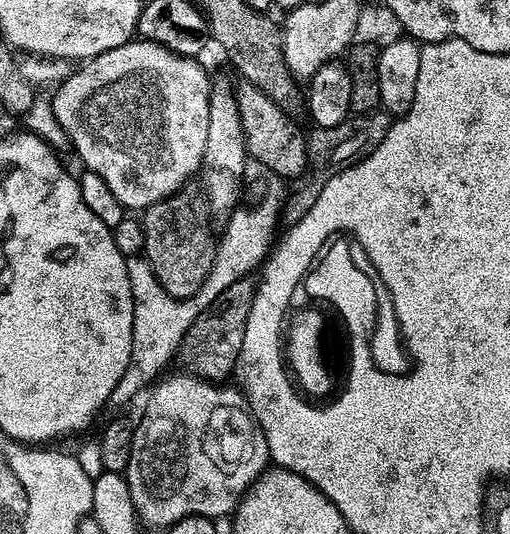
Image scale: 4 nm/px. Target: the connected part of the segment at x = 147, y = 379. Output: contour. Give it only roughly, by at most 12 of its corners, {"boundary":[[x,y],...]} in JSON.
{"boundary":[[127,259],[132,358],[110,404],[136,399],[167,371],[194,320],[221,297],[214,278],[190,299]]}

